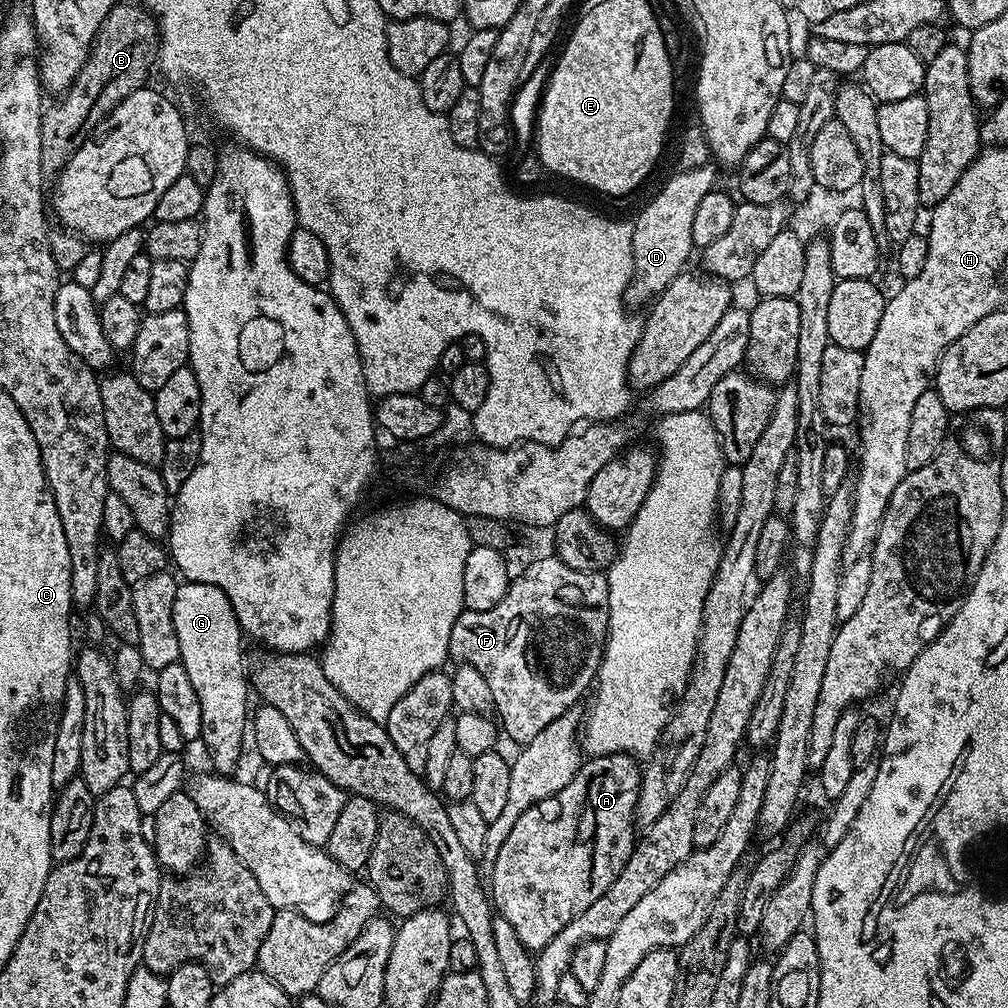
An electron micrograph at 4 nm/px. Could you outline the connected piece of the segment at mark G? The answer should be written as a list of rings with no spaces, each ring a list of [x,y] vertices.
[[[184,582],[179,585],[174,594],[174,630],[178,634],[178,650],[180,651],[180,665],[186,670],[186,674],[190,674],[190,683],[194,685],[194,691],[198,693],[198,706],[202,706],[202,730],[200,731],[200,740],[202,744],[208,747],[208,756],[212,759],[212,764],[217,773],[232,774],[236,768],[236,763],[240,760],[240,751],[244,748],[244,740],[246,744],[246,729],[250,724],[250,707],[248,708],[248,692],[250,696],[250,680],[246,675],[246,660],[244,664],[244,648],[240,645],[242,641],[242,633],[240,631],[240,623],[234,614],[234,606],[230,602],[230,598],[226,598],[226,594],[222,590],[218,590],[218,586],[213,584],[193,584]]]

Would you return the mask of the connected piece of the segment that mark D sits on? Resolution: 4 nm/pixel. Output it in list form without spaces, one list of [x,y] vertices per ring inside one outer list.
[[[709,162],[697,168],[685,168],[677,171],[677,176],[672,176],[660,188],[660,193],[645,206],[640,212],[640,217],[632,224],[632,281],[626,286],[624,291],[624,303],[629,309],[636,310],[639,304],[648,306],[655,301],[656,297],[678,278],[681,272],[689,267],[688,259],[694,253],[694,245],[690,229],[694,223],[694,214],[698,211],[698,202],[707,192],[713,191],[717,187],[715,163]]]

